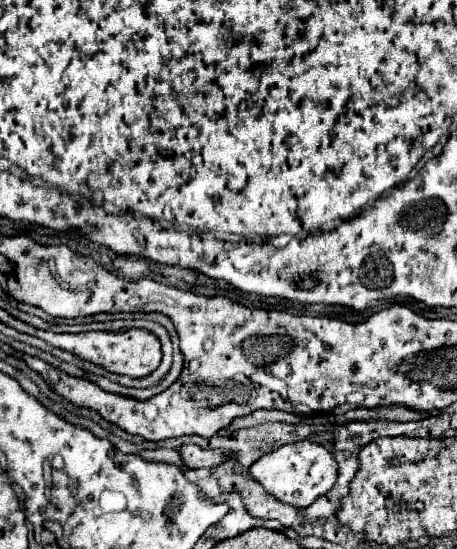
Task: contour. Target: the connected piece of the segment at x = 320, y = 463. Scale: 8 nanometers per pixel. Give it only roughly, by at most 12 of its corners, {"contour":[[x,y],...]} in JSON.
{"contour":[[316,442],[286,444],[250,474],[280,502],[308,508],[338,462]]}

